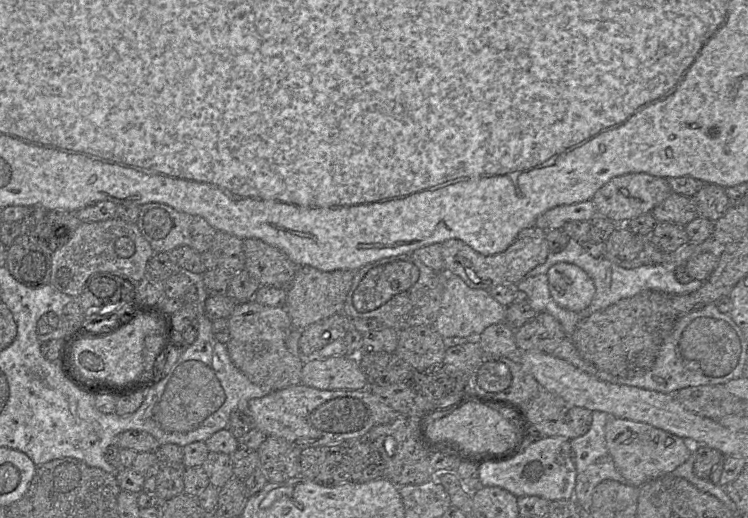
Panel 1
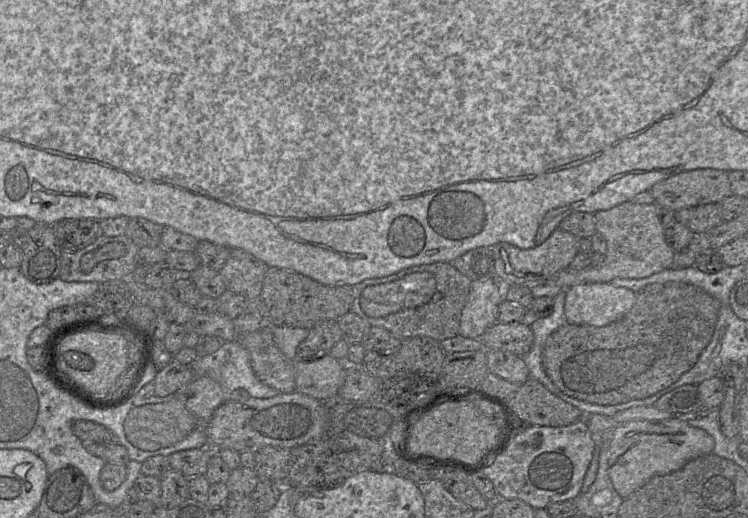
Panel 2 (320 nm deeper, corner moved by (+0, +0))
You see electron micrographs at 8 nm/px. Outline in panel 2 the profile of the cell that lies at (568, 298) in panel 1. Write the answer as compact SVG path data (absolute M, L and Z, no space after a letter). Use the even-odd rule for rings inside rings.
M608 282L582 283L565 288L567 323L606 326L621 319L634 305L636 293Z

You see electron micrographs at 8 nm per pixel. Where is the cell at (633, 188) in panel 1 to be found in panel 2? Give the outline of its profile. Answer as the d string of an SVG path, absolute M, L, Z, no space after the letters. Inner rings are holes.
M695 169L674 174L651 190L657 207L677 211L702 204L719 204L730 196L729 173L717 169Z

